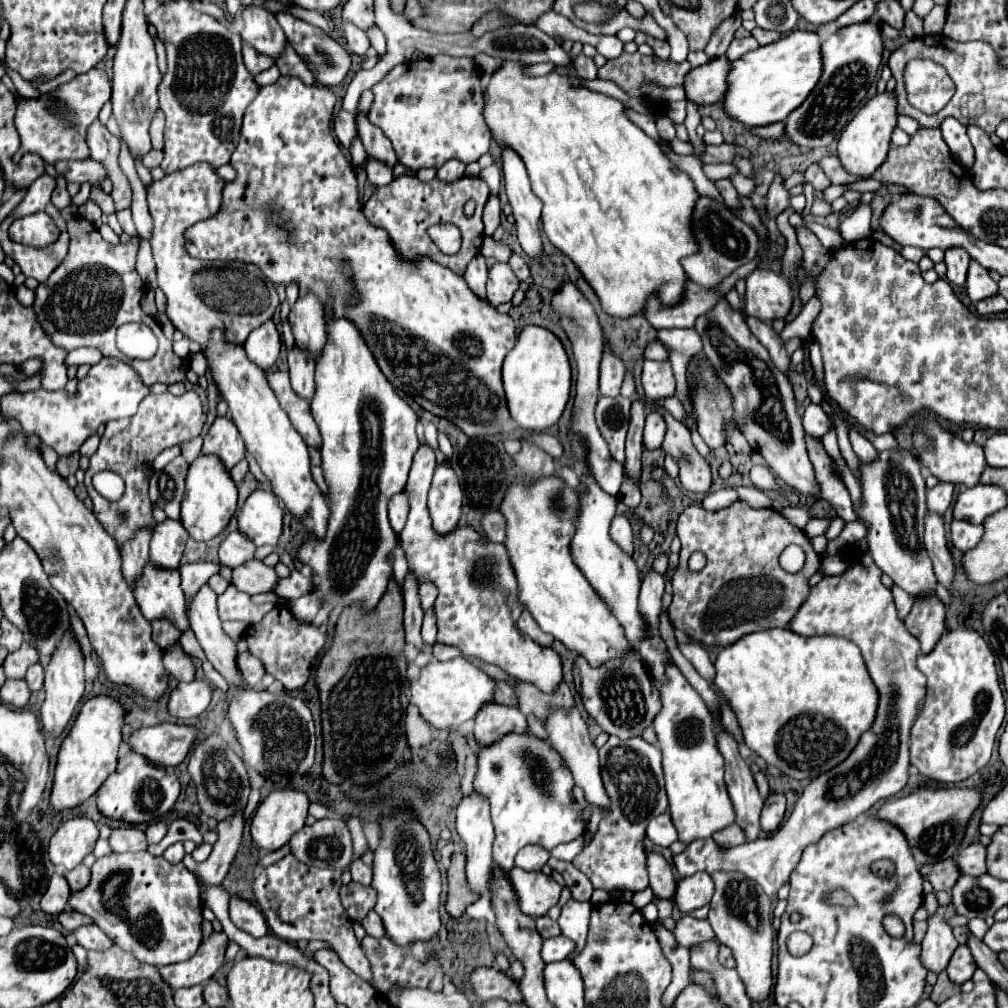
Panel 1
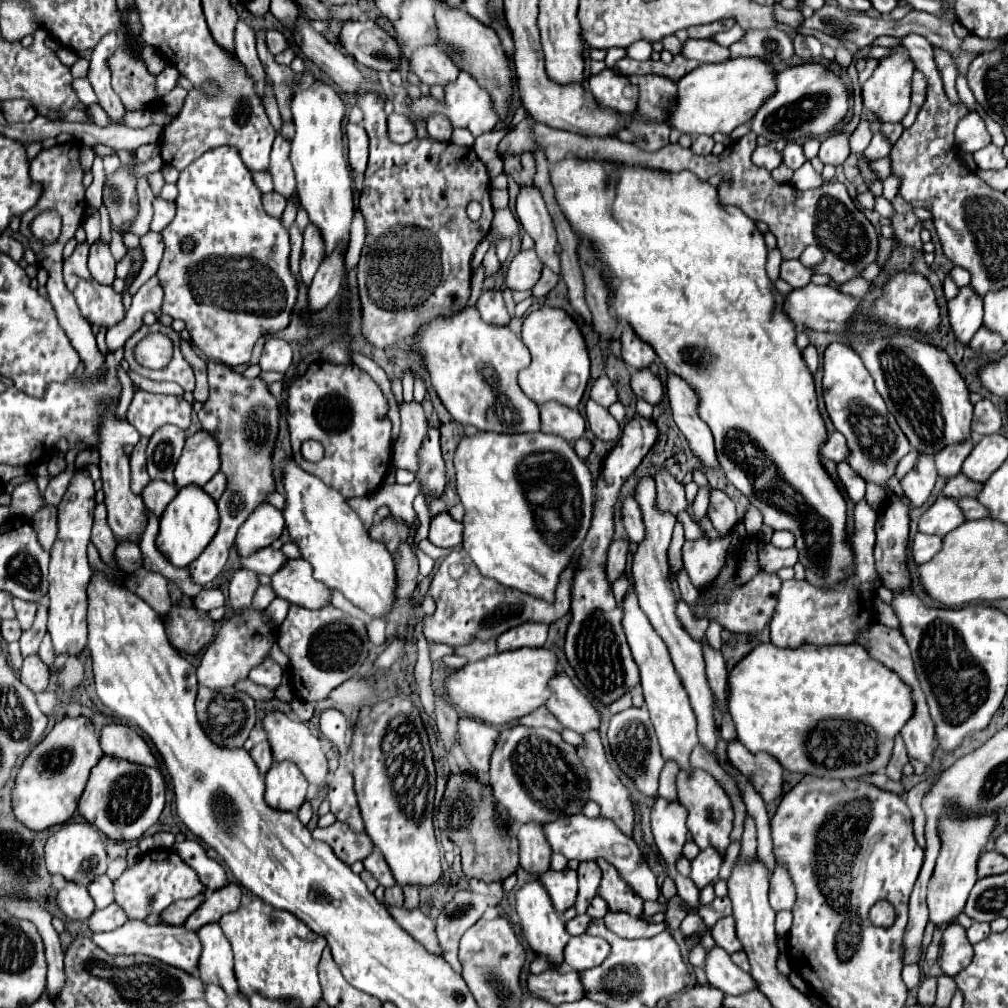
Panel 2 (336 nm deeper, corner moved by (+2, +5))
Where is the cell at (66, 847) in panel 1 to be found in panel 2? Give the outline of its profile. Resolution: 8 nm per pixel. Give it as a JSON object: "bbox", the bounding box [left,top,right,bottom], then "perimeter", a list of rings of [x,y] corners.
{"bbox":[44,823,108,887],"perimeter":[[[68,823],[60,827],[54,835],[50,835],[44,847],[44,859],[46,859],[46,869],[50,875],[62,875],[66,881],[72,881],[82,887],[88,887],[94,879],[104,875],[108,865],[106,845],[98,829],[94,829],[88,823]]]}

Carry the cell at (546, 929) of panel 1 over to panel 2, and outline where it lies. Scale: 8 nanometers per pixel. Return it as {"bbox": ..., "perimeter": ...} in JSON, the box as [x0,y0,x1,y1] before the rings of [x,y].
{"bbox":[566,915,592,935],"perimeter":[[[576,915],[572,921],[566,923],[566,929],[570,935],[582,935],[582,933],[586,933],[590,923],[592,923],[590,915]]]}

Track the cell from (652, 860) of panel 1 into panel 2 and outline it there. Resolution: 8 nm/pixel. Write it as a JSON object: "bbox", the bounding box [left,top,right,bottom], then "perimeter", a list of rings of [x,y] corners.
{"bbox":[706,947,758,995],"perimeter":[[[720,947],[712,949],[706,957],[706,977],[710,985],[722,989],[726,995],[740,995],[758,989],[752,975],[734,965],[730,955]]]}

